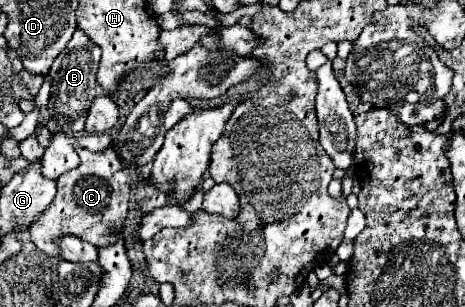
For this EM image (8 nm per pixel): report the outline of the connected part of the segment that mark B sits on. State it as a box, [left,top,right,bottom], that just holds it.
[46,28,100,132]

